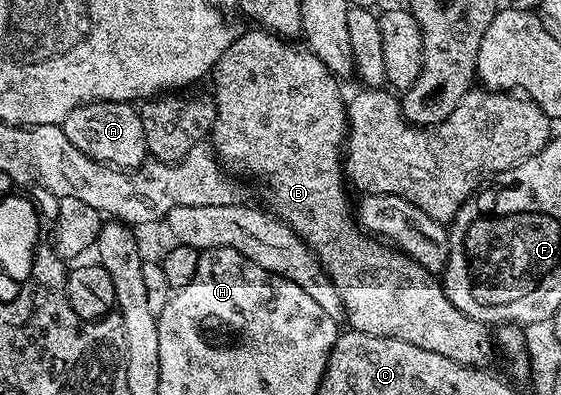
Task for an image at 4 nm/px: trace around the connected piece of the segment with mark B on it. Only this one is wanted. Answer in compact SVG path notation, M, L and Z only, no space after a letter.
M260 27L249 28L253 29L247 30L242 37L241 34L234 36L232 43L227 47L227 51L223 51L223 55L217 60L217 66L213 68L211 74L211 82L213 81L211 100L214 109L217 111L211 134L213 152L217 154L218 158L230 170L242 169L245 173L254 173L255 176L262 177L265 180L265 185L269 188L270 206L268 205L268 208L281 220L289 224L302 237L306 245L313 250L317 260L325 268L325 273L331 279L331 283L339 291L343 317L344 320L349 320L348 328L350 330L366 333L367 335L375 335L376 337L399 339L403 343L413 344L414 347L423 347L423 351L435 351L435 355L443 355L447 359L455 359L455 363L460 365L488 366L490 364L488 362L489 356L495 353L495 337L491 332L490 326L463 315L463 311L459 311L459 307L455 307L455 303L451 303L451 299L445 294L444 284L431 271L424 269L418 261L411 259L406 253L401 252L400 249L390 247L386 242L366 233L355 220L354 214L351 212L351 205L349 209L349 197L345 194L347 178L343 168L343 146L347 141L349 119L347 116L346 98L344 96L341 98L342 82L334 77L331 71L327 71L327 67L323 67L323 63L319 63L317 56L308 47L302 47L300 44L297 46L297 43L294 43L292 40L279 37L276 33L270 33L267 29Z

